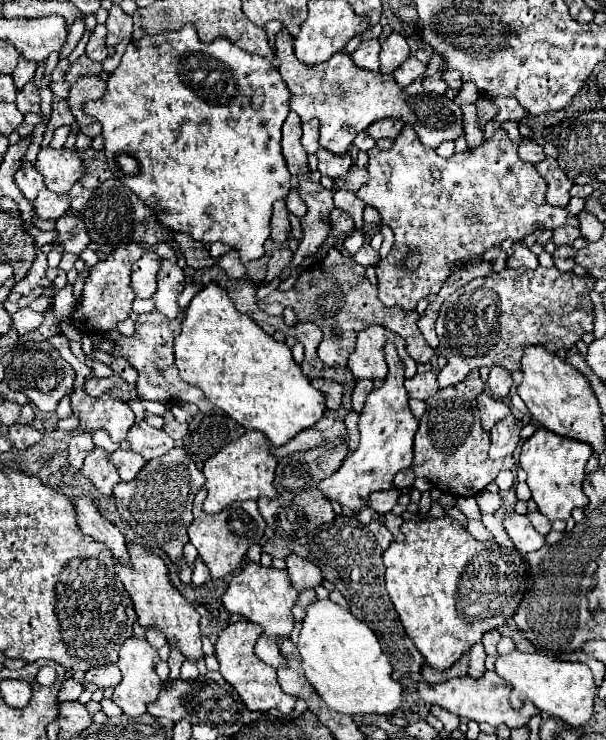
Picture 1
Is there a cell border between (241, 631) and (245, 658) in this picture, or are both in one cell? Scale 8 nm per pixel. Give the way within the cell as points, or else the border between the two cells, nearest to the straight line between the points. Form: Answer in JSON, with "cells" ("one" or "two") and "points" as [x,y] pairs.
{"cells":"one","points":[[238,649]]}

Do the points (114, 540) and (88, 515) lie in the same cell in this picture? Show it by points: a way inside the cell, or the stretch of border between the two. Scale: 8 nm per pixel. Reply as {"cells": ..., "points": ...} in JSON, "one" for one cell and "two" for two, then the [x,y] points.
{"cells":"one","points":[[101,527]]}

